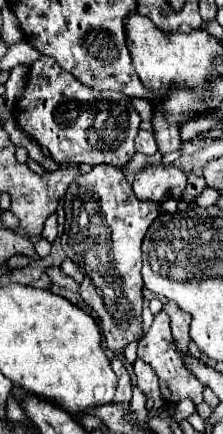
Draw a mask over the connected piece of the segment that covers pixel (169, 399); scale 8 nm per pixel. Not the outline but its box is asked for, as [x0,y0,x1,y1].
[138,311,204,405]

